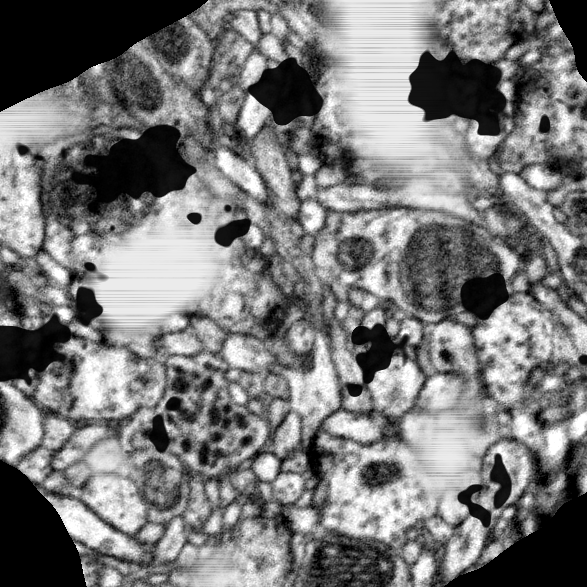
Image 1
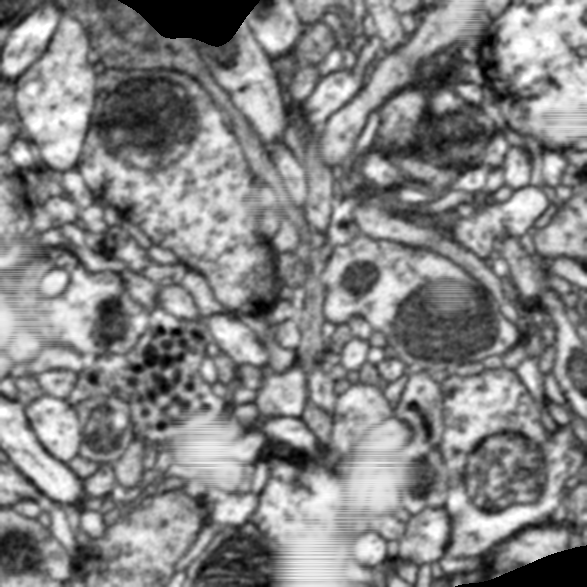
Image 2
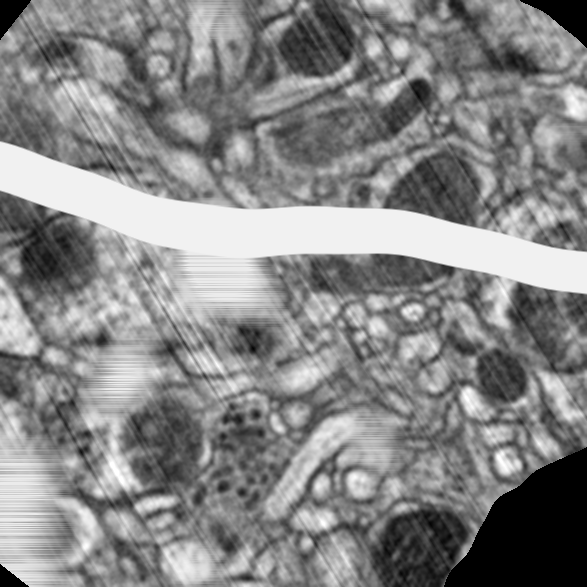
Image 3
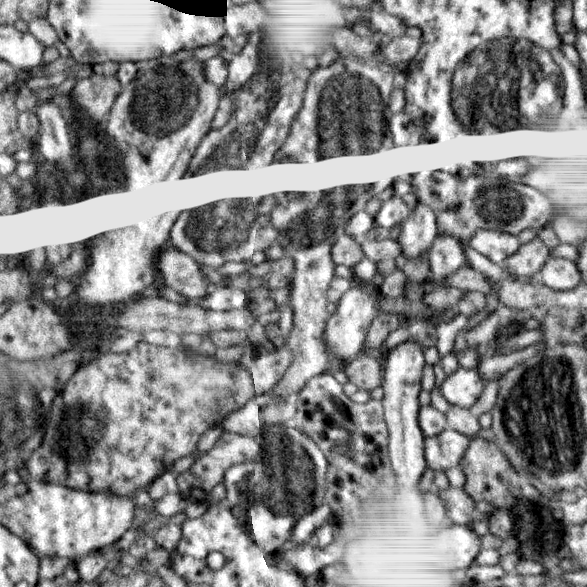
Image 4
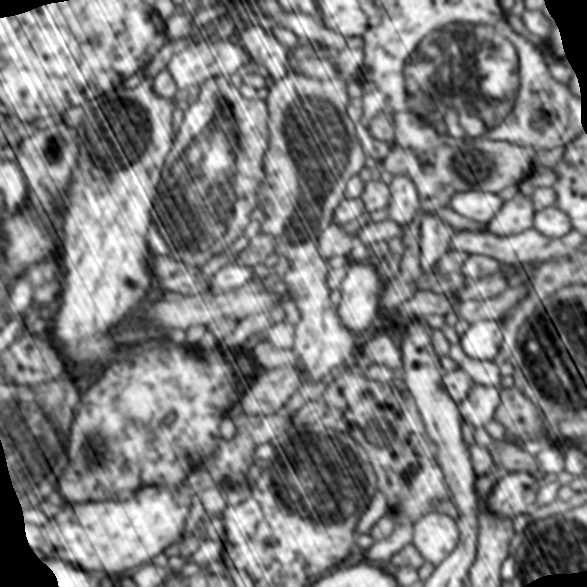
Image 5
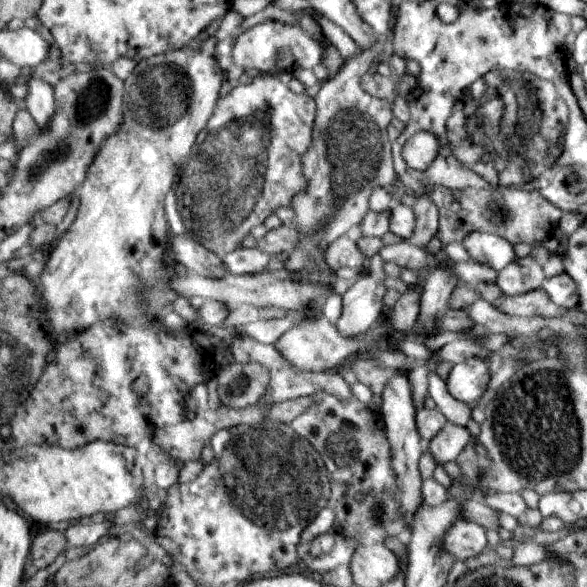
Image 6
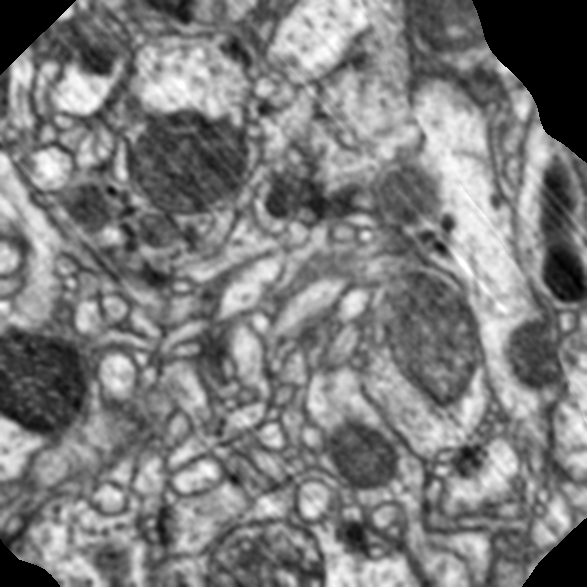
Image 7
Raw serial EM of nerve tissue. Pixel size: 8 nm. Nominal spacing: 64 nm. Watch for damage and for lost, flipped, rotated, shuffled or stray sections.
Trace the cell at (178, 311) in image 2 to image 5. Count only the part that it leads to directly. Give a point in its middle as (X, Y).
(316, 151)

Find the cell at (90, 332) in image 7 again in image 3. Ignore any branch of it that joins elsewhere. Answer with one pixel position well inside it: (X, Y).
(316, 520)

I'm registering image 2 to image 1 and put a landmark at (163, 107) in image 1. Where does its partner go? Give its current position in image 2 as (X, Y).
(234, 74)

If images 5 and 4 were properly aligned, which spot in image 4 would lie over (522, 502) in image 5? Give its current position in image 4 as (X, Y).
(465, 556)

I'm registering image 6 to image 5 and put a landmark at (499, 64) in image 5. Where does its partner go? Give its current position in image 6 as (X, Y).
(549, 121)

